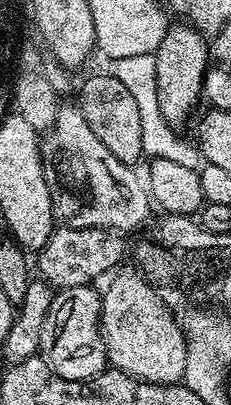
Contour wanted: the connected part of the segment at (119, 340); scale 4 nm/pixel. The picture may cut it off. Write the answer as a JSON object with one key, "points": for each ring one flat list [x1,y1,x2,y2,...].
{"points":[[135,268,123,269,115,274,117,277,109,283,108,290,103,290,100,299,100,329,104,335,109,366,155,385,183,382,187,343,181,322,172,318,157,286,149,284]]}

